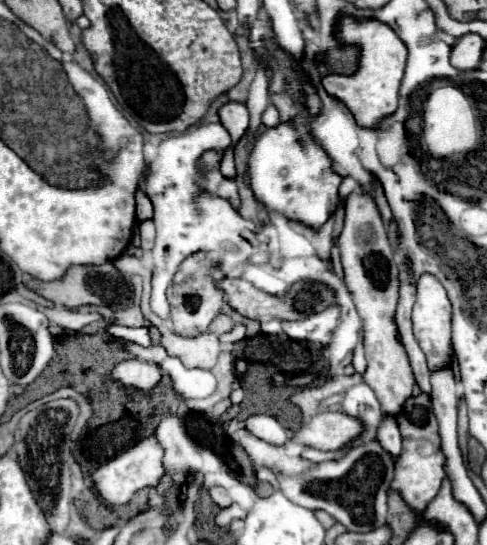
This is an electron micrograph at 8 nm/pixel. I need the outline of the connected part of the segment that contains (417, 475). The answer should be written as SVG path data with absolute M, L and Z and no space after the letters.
M424 393L418 397L410 397L404 403L402 413L398 415L398 427L402 433L402 453L396 459L396 475L392 481L392 488L389 487L387 493L391 494L394 492L393 489L396 489L414 511L424 511L426 505L436 497L440 483L446 477L444 453L440 451L438 423L432 413L430 397Z

